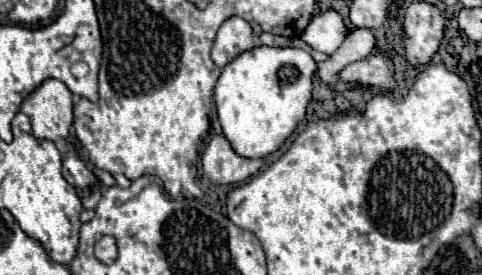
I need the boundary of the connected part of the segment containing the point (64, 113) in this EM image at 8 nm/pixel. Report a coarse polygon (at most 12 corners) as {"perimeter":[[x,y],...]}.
{"perimeter":[[46,79],[22,103],[36,139],[66,139],[74,97]]}

